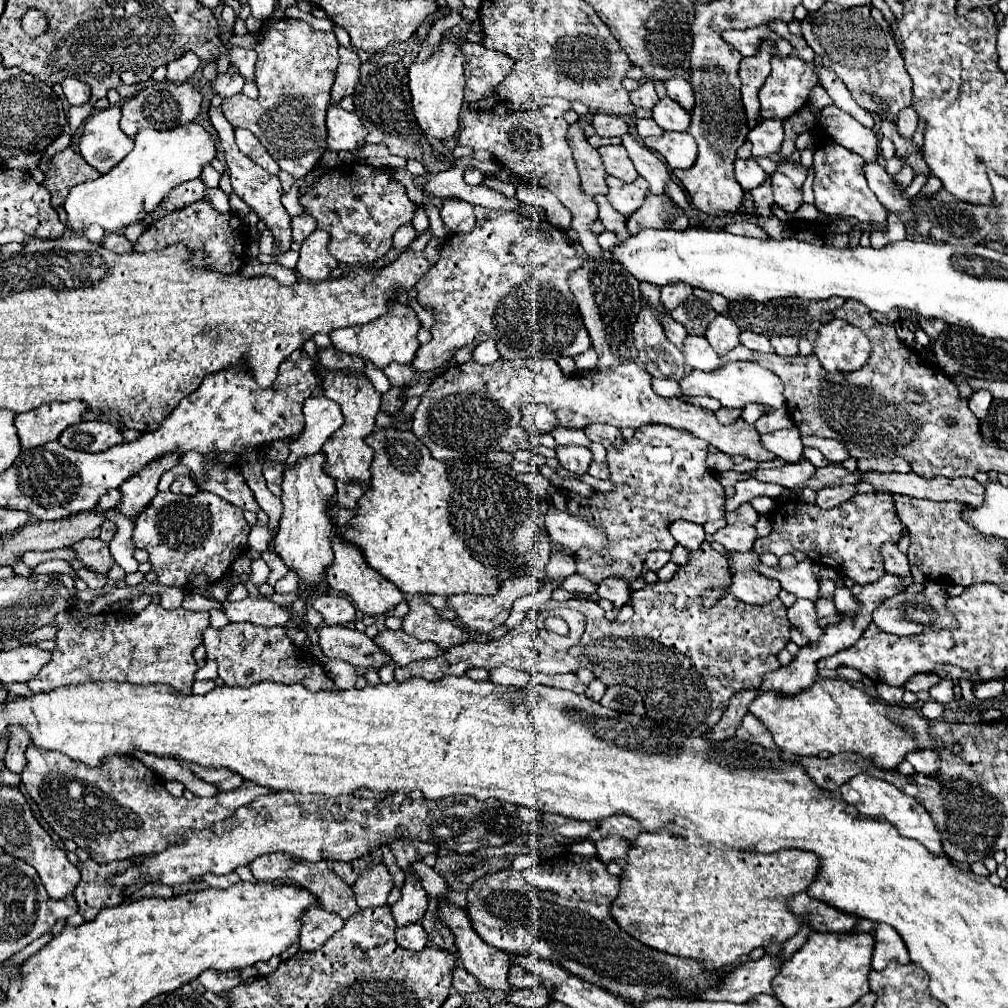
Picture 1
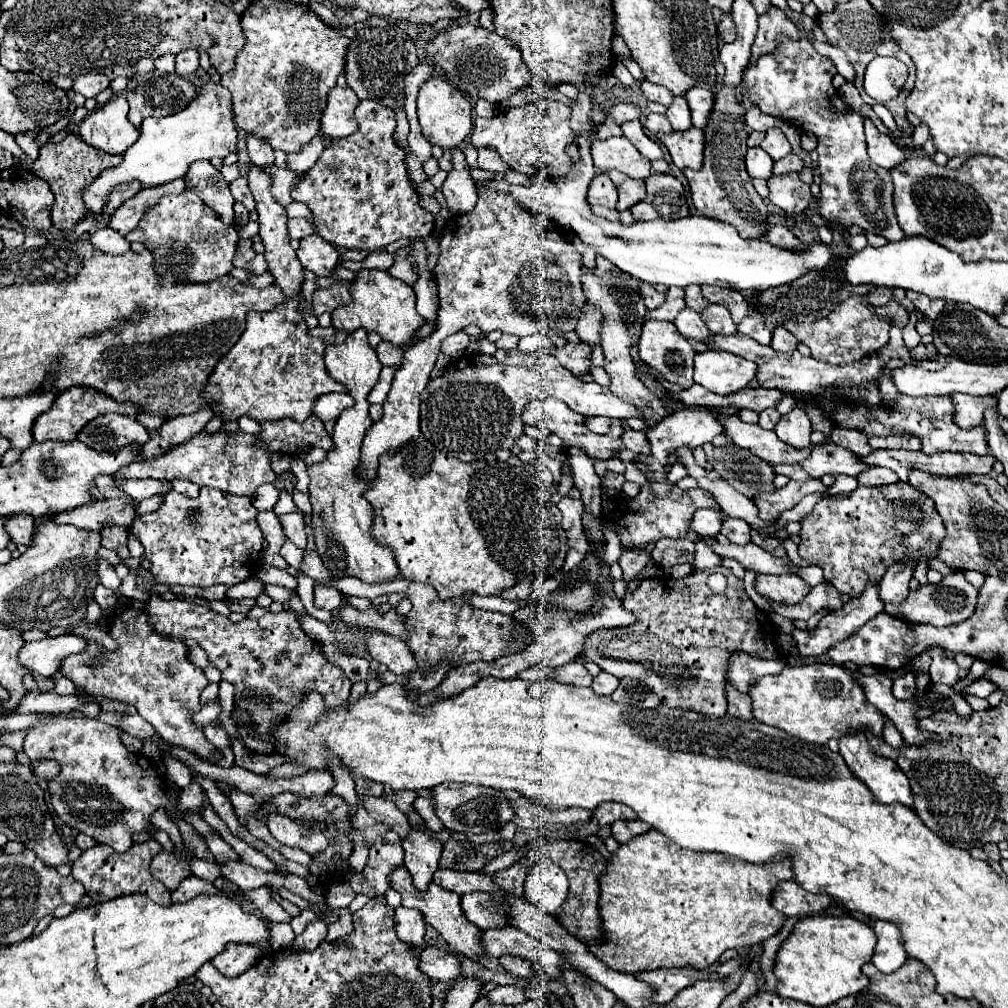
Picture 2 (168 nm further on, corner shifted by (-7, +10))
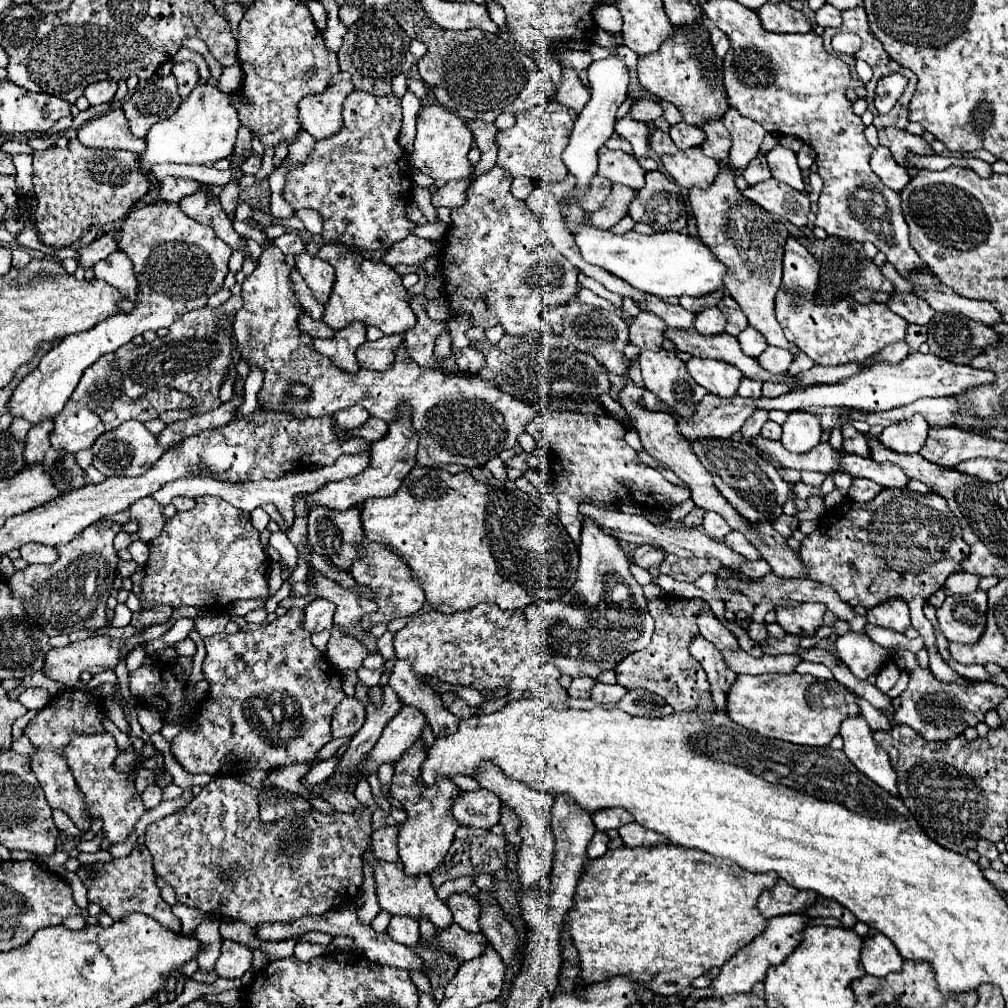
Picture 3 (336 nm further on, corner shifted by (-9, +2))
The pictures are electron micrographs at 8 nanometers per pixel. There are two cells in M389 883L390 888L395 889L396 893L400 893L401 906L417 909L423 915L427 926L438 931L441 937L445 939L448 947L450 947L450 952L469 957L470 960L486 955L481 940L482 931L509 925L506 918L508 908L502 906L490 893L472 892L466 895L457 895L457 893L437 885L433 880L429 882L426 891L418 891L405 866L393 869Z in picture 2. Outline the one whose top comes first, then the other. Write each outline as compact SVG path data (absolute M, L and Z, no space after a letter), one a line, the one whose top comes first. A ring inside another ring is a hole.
M405 866L393 869L389 883L390 888L395 889L396 893L400 893L402 898L401 906L417 909L423 915L427 926L431 926L438 931L441 937L445 939L448 947L450 947L450 952L469 957L470 960L486 955L481 940L482 929L478 929L477 925L473 925L471 921L466 920L463 909L461 909L460 895L444 889L441 885L434 883L433 880L429 882L426 891L418 891L413 885L411 874Z
M472 892L460 895L461 909L466 920L477 925L478 929L496 929L508 926L508 908L502 906L490 893Z

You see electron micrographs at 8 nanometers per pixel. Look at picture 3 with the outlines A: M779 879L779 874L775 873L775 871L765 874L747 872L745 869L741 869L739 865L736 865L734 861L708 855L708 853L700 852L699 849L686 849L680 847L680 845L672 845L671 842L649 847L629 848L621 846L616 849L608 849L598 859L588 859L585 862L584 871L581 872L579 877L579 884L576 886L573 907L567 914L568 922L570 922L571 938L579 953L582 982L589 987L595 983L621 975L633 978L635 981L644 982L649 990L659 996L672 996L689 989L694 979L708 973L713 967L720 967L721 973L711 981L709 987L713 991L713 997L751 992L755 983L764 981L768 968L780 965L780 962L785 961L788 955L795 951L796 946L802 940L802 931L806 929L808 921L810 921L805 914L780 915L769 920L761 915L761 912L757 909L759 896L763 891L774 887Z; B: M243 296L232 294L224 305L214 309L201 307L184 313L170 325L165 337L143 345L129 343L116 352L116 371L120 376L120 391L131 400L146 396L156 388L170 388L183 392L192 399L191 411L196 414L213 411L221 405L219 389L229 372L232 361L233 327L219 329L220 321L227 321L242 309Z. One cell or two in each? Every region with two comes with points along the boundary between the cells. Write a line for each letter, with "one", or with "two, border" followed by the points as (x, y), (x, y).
A: two, border (768, 920), (766, 927), (752, 940), (739, 948), (721, 967)
B: one

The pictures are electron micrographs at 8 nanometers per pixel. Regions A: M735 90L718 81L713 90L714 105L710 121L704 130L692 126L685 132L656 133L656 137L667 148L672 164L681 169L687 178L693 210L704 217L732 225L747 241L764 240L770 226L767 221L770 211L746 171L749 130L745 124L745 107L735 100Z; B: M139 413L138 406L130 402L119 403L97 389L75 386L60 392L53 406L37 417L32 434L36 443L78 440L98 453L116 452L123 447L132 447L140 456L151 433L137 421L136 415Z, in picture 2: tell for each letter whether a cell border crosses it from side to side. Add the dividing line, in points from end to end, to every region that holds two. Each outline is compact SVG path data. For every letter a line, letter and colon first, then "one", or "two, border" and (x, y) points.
A: two, border (703, 130), (703, 160), (700, 168), (691, 169), (688, 167), (682, 171)
B: two, border (135, 416), (119, 412), (101, 414), (91, 420), (76, 435), (77, 439)

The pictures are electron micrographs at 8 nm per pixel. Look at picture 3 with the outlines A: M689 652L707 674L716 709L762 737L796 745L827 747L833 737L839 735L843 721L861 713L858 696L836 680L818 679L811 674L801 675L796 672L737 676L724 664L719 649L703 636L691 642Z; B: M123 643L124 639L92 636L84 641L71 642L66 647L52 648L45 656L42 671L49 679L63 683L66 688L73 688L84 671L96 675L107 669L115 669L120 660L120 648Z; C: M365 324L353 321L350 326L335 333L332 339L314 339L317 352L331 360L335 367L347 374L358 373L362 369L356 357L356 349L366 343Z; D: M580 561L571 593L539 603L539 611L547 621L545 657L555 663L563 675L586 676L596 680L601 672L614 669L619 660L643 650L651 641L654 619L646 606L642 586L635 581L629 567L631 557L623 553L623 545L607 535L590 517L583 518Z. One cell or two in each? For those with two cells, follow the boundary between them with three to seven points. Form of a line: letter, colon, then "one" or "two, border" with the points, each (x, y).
A: two, border (738, 676), (728, 688), (726, 712)
B: one
C: one
D: one

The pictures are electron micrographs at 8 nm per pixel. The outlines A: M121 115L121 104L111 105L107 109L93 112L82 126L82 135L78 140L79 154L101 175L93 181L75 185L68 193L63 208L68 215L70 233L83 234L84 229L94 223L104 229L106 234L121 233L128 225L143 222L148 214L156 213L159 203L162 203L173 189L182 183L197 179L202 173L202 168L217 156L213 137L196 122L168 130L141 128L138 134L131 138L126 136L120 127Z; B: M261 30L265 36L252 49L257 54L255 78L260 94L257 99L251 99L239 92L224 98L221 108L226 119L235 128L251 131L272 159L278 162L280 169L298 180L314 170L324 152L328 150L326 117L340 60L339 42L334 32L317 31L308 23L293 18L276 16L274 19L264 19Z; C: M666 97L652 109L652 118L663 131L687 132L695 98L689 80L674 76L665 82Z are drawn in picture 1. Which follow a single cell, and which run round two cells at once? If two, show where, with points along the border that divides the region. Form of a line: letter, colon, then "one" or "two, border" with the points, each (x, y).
A: two, border (133, 138), (132, 147), (129, 151), (113, 167), (101, 174)
B: one
C: two, border (666, 96), (673, 98), (690, 110)

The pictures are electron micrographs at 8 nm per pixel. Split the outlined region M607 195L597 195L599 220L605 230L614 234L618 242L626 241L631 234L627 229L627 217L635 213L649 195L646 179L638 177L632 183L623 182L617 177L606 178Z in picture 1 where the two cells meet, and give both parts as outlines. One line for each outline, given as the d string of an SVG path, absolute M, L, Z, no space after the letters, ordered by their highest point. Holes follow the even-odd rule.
M608 176L606 178L607 195L605 199L610 202L610 206L624 217L629 217L635 213L644 200L649 195L649 186L646 179L638 177L632 183L623 182L617 177Z
M597 195L595 202L598 206L599 220L604 225L605 230L609 230L614 234L618 242L626 241L631 234L627 229L627 217L615 211L614 207L610 206L610 202L605 199L605 195Z

